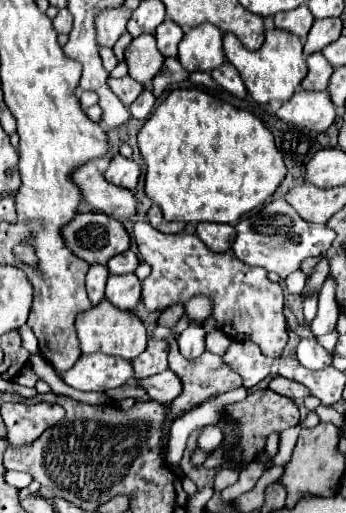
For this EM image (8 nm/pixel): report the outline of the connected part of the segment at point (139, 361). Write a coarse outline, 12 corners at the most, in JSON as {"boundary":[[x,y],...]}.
{"boundary":[[151,340],[145,352],[131,362],[135,378],[168,368],[169,344]]}

